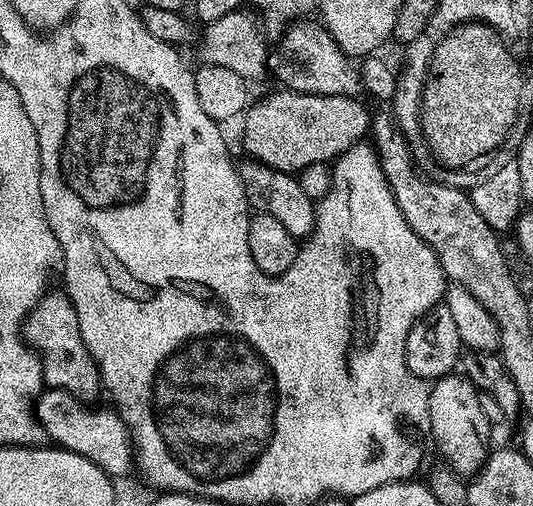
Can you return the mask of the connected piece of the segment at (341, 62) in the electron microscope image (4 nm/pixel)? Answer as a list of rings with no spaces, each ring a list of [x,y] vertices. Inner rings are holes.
[[[295,23],[290,26],[286,30],[287,33],[283,37],[283,42],[280,43],[279,45],[279,50],[276,51],[274,50],[274,53],[272,54],[271,57],[271,65],[273,69],[277,69],[277,77],[280,81],[282,88],[284,90],[290,91],[292,93],[342,93],[344,95],[359,95],[364,92],[364,87],[363,87],[363,79],[362,76],[357,75],[357,65],[354,60],[351,60],[348,58],[347,54],[339,52],[339,48],[337,47],[337,43],[334,41],[334,39],[331,38],[331,36],[328,35],[326,29],[322,27],[316,27],[314,29],[313,26],[311,25],[303,25],[307,23]]]

